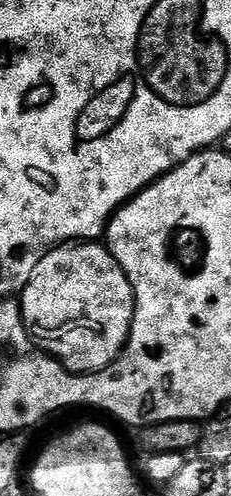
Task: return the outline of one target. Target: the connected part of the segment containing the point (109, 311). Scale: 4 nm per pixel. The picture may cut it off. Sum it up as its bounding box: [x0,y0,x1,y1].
[19,242,135,374]

